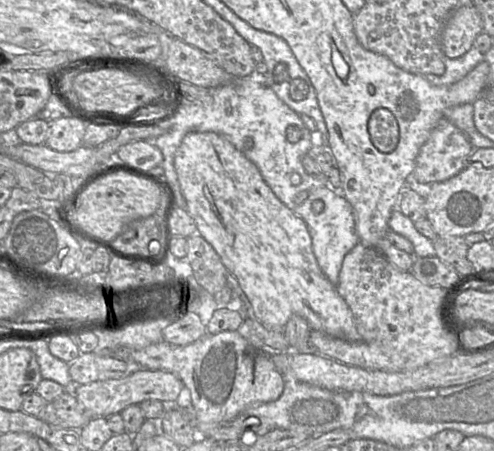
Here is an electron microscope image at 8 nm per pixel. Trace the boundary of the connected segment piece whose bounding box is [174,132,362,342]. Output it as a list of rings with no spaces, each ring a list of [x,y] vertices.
[[[192,132],[187,134],[183,139],[175,156],[174,167],[182,195],[187,202],[187,213],[195,221],[197,233],[212,245],[225,267],[237,279],[242,291],[249,299],[258,321],[267,329],[283,329],[292,315],[300,315],[307,320],[311,330],[322,331],[329,336],[350,342],[362,341],[352,311],[346,301],[339,295],[336,286],[328,280],[318,265],[306,223],[277,198],[272,189],[264,181],[259,169],[253,162],[248,160],[231,142],[219,134],[213,132]]]

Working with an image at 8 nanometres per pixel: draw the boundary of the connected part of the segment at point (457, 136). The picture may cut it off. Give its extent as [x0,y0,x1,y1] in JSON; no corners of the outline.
[411,118,475,182]

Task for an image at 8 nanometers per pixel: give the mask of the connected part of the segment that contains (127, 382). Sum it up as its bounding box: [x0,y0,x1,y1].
[74,368,184,418]

